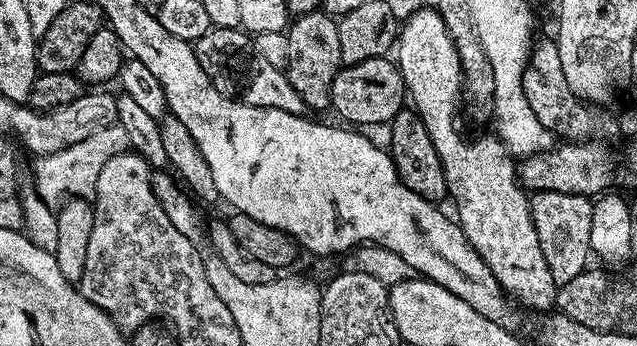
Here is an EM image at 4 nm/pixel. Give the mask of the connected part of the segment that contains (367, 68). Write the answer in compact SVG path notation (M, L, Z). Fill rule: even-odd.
M384 56L375 59L363 59L363 63L344 66L337 72L331 83L329 103L332 112L337 112L342 117L340 120L350 126L388 126L389 122L395 119L395 115L399 115L399 111L406 108L407 105L405 80L397 69L396 60Z

